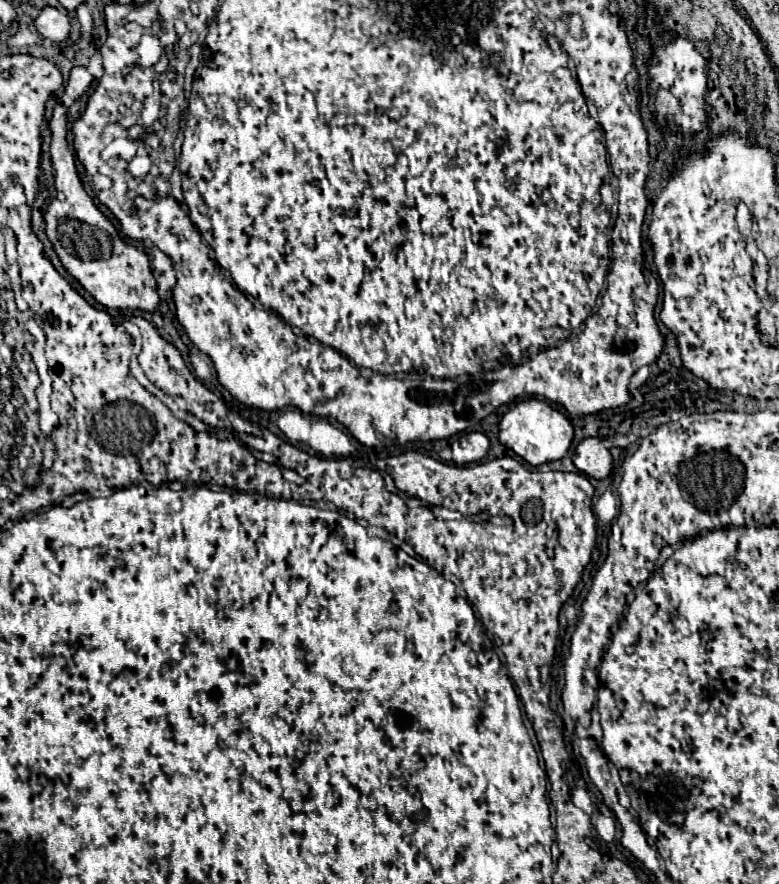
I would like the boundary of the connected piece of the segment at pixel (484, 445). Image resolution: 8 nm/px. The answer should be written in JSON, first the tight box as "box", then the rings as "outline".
{"box":[450,432,490,466],"outline":[[[468,432],[462,438],[458,438],[456,442],[452,442],[450,448],[452,448],[454,464],[464,466],[464,464],[482,460],[488,454],[490,442],[488,442],[488,436],[482,432]]]}

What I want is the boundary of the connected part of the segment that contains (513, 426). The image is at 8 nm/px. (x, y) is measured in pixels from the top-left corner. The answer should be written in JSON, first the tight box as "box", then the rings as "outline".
{"box":[498,400,574,466],"outline":[[[522,400],[514,404],[502,416],[500,432],[498,432],[498,440],[532,466],[560,460],[568,452],[572,438],[574,438],[574,430],[572,430],[570,420],[562,412],[558,412],[556,408],[552,408],[550,404],[542,400]]]}

